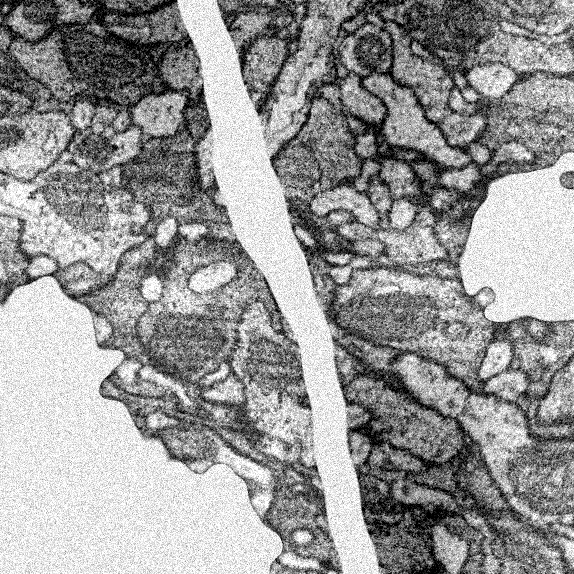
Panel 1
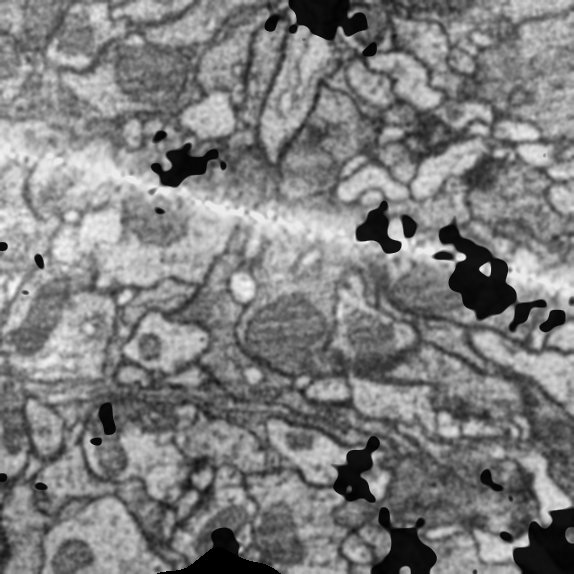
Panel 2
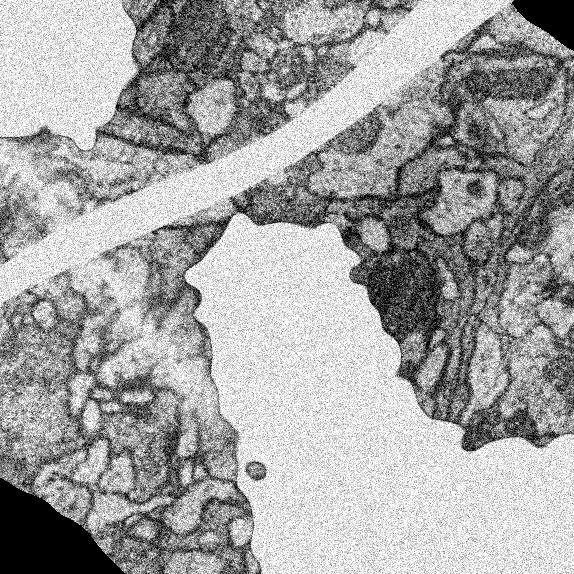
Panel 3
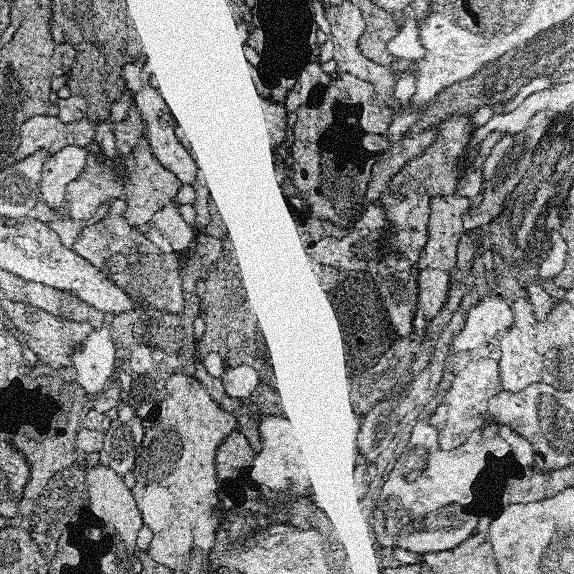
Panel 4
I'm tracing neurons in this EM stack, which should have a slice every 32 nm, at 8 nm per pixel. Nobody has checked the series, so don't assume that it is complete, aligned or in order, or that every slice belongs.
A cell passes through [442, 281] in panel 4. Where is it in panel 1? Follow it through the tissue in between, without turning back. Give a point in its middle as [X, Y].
[231, 392]

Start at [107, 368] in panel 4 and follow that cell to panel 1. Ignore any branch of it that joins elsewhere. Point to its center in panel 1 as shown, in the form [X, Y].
[161, 117]

